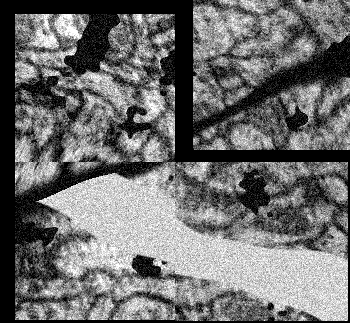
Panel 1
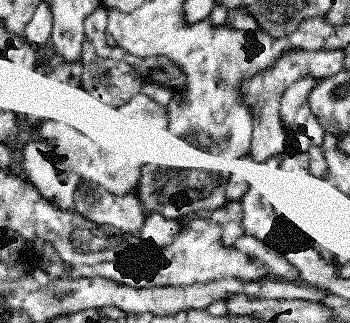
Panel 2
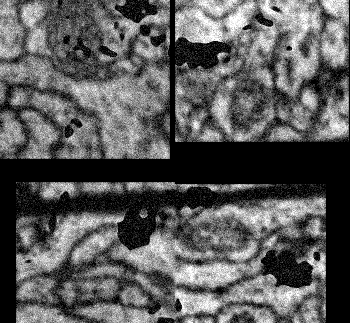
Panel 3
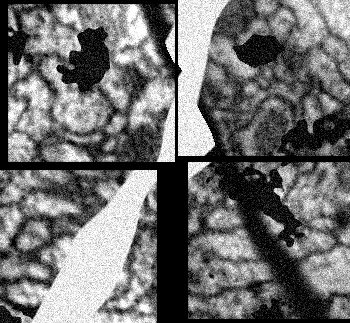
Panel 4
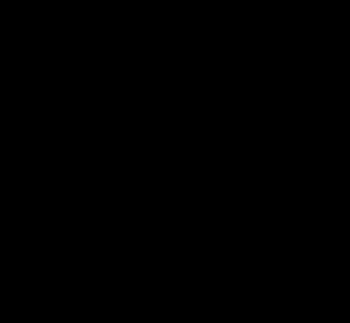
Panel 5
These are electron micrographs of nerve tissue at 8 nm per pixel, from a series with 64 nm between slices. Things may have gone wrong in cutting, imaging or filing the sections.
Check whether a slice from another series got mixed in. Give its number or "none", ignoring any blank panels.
none

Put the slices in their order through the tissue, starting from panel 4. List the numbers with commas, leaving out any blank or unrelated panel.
4, 3, 2, 1

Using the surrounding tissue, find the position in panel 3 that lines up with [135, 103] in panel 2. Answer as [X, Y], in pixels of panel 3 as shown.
[216, 128]

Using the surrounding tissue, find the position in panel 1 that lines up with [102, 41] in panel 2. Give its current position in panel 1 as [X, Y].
[282, 41]

